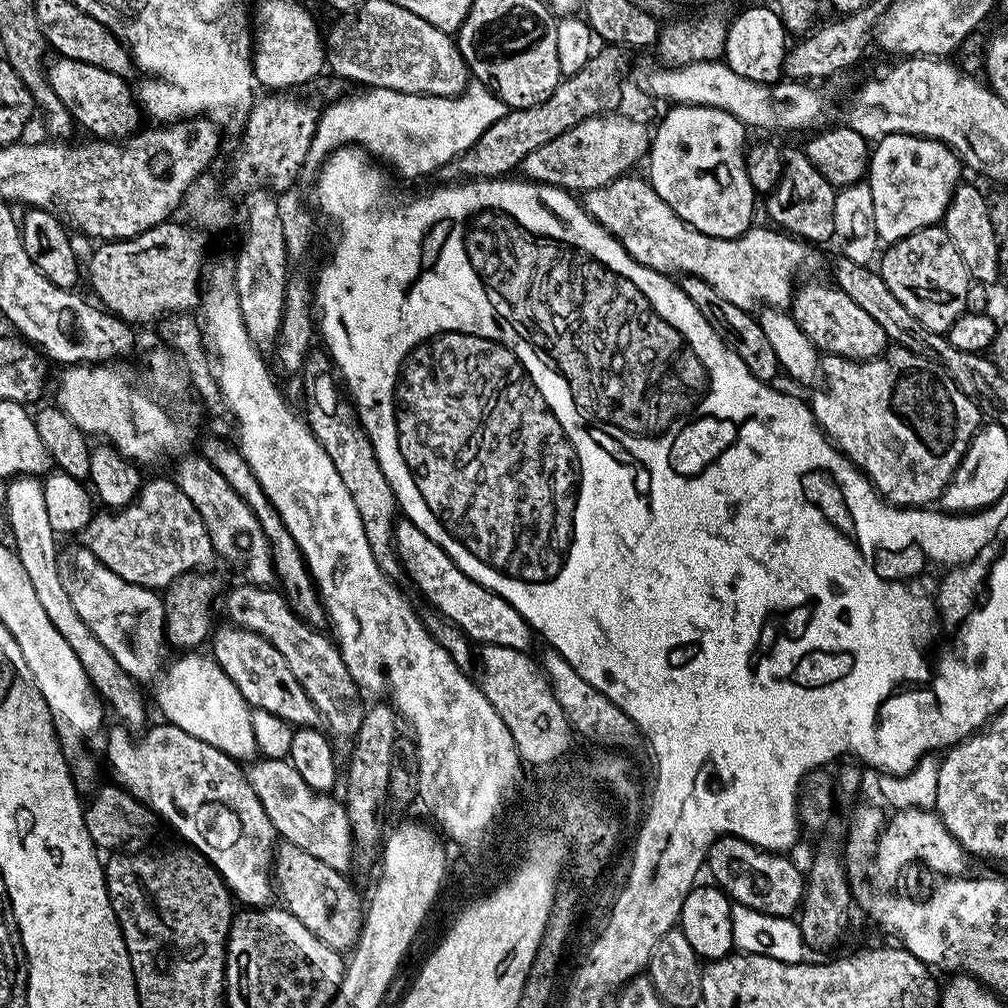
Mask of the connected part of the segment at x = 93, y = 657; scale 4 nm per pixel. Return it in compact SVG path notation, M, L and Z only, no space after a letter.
M14 476L7 481L4 488L4 512L8 515L8 528L12 531L11 543L14 545L16 557L26 566L26 574L30 574L30 583L34 585L34 594L38 594L38 602L42 602L42 610L46 610L46 618L54 622L58 634L70 642L70 650L78 654L78 662L82 662L82 670L90 678L90 682L100 694L101 701L109 709L116 711L116 716L121 725L132 730L140 730L145 727L144 700L140 697L137 681L133 680L118 662L94 638L94 634L78 618L78 610L70 606L70 598L64 593L64 587L60 581L60 568L58 565L58 547L56 540L58 534L50 526L50 518L46 511L46 494L43 483L35 476Z

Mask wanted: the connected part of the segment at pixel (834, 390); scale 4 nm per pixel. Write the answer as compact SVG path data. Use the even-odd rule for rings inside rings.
M892 346L873 360L821 355L819 375L822 380L824 376L824 388L818 389L810 399L812 416L825 436L859 467L877 492L888 503L905 508L928 506L939 501L971 440L982 427L979 406L958 390L944 369L925 356Z

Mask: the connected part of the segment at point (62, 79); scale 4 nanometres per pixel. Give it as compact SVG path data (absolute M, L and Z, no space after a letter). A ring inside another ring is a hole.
M64 57L49 61L46 68L48 85L58 95L59 101L66 106L73 121L86 128L89 135L97 139L125 140L141 129L142 110L135 100L127 79L101 67Z

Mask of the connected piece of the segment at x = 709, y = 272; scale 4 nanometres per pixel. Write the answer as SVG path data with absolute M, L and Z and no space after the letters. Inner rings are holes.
M636 174L622 175L616 180L611 180L606 186L598 186L583 193L582 203L592 219L597 220L640 264L645 264L656 272L665 274L680 272L679 274L684 276L702 278L710 282L710 286L718 290L718 294L722 294L726 302L734 302L734 306L739 308L756 310L761 306L767 306L787 309L794 295L796 275L803 270L804 263L808 260L809 245L805 241L789 236L787 232L772 226L767 226L768 228L753 226L741 236L734 238L714 238L710 234L702 234L702 230L694 230L694 226L678 218L678 214L674 214L674 210L670 210L670 206L666 206L666 202L658 198L651 183L644 178L639 180Z

